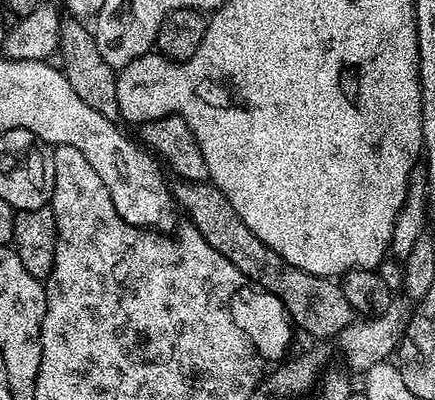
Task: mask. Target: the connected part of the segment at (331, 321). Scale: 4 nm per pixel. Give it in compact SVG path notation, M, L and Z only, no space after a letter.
M175 178L172 183L172 194L175 204L181 210L182 207L186 210L186 215L190 218L187 220L202 234L204 241L208 241L208 245L212 245L212 249L216 249L216 253L224 253L224 257L228 257L228 261L232 261L232 265L236 265L236 269L240 269L240 273L244 273L253 283L260 284L268 293L280 297L284 309L290 314L291 324L301 334L303 331L304 334L311 335L314 339L333 340L348 324L355 322L356 313L352 309L352 305L348 305L341 286L333 278L304 273L304 269L296 269L292 265L288 265L288 261L284 261L284 257L280 257L280 253L268 249L268 245L264 245L260 241L260 237L256 237L256 233L252 233L252 229L248 229L248 225L244 225L244 221L240 221L236 209L232 209L232 205L228 205L228 197L224 197L224 193L220 193L220 189L213 183L209 181L193 183L187 179Z

